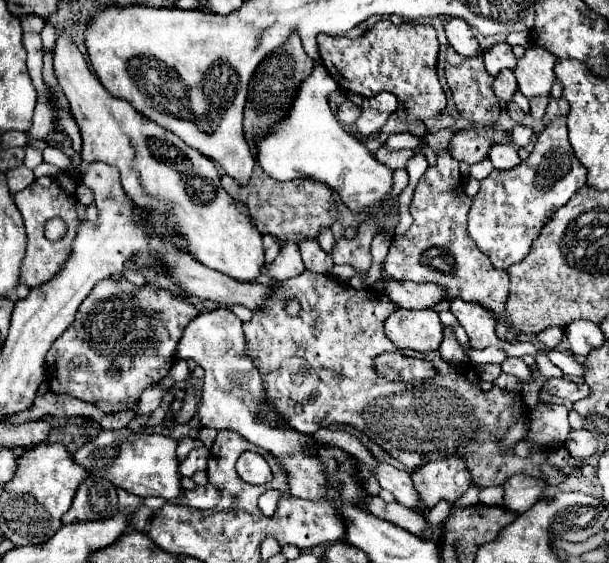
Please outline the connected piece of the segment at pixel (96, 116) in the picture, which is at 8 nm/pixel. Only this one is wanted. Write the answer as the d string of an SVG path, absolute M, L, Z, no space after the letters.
M60 33L56 39L54 73L82 129L82 167L94 161L118 167L126 195L138 207L168 213L170 227L182 231L194 259L236 281L254 283L264 263L262 233L254 227L248 209L236 205L220 187L216 165L172 131L140 115L128 101L110 95L92 75L86 59L66 33Z

